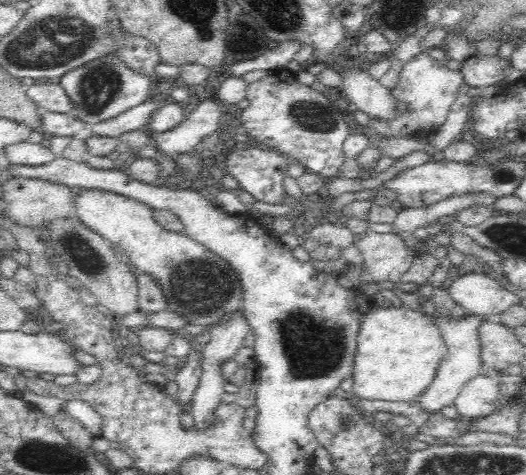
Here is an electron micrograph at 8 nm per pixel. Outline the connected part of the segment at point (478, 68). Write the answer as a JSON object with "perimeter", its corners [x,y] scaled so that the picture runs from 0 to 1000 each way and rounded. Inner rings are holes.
{"perimeter":[[[907,118],[892,122],[878,131],[875,149],[882,160],[882,177],[895,185],[922,185],[935,177],[951,175],[952,143],[968,137],[968,128],[960,131],[941,122],[911,122]]]}

